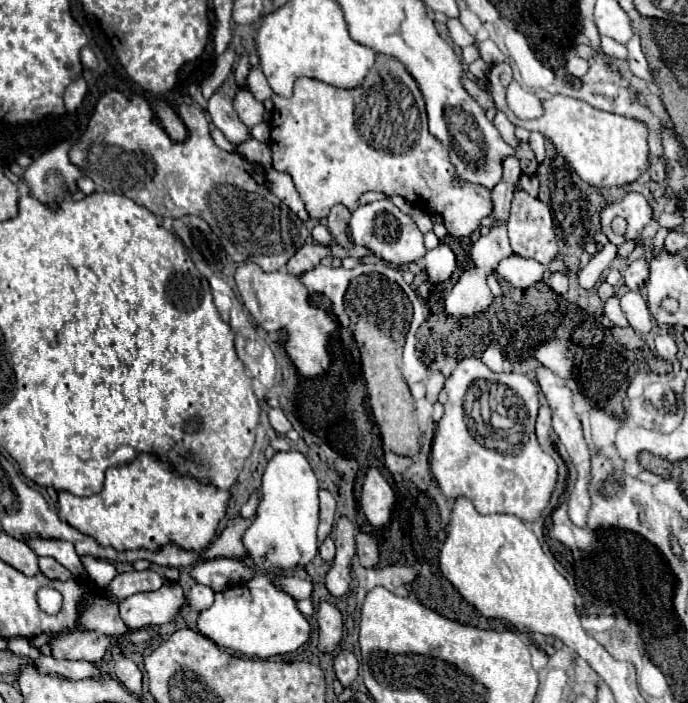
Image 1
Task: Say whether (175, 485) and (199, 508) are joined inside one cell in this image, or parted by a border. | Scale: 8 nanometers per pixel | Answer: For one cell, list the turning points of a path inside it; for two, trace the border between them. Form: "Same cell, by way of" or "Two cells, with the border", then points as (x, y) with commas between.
Same cell, by way of (186, 496)

